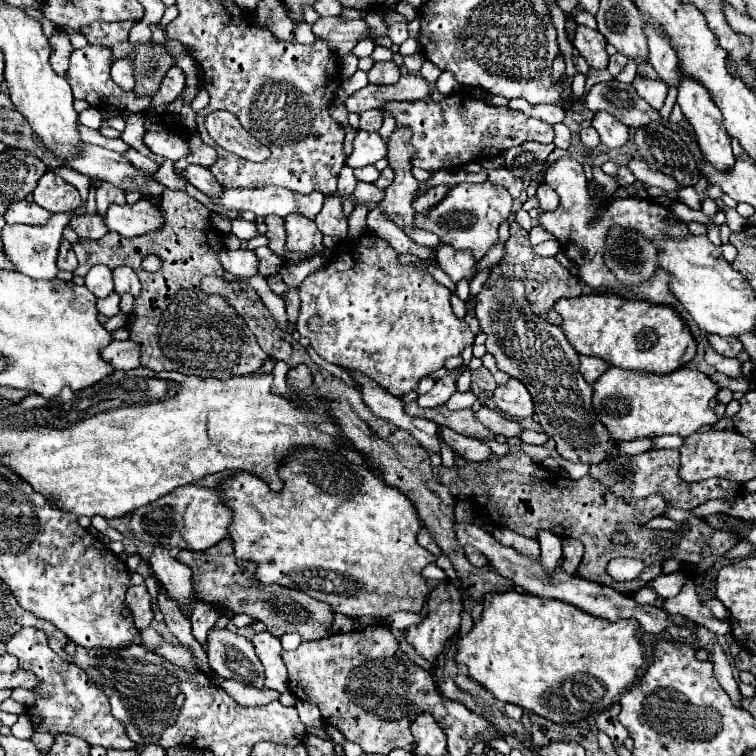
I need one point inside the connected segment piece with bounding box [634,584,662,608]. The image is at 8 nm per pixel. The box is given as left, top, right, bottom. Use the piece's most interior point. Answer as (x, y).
(646, 595)

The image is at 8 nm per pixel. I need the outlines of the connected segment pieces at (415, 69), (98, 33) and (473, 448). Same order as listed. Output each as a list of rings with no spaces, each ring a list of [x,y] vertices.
[[[420,52],[412,54],[412,56],[404,56],[404,64],[406,64],[406,70],[410,74],[418,74],[422,64],[424,64],[424,56],[420,56]]]
[[[94,22],[88,28],[84,28],[82,34],[86,36],[88,44],[108,48],[112,52],[112,62],[116,62],[134,52],[133,46],[128,40],[132,26],[134,26],[134,22],[120,22],[120,24]]]
[[[442,428],[442,438],[456,454],[460,454],[468,460],[486,460],[492,456],[492,450],[486,444],[482,444],[480,440],[470,438],[470,436],[462,436],[450,428]]]

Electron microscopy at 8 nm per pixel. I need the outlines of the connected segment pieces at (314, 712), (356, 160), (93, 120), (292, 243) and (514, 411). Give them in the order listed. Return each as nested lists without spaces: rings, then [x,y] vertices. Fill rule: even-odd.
[[[298,700],[295,707],[299,713],[300,720],[305,726],[314,728],[322,728],[324,726],[324,719],[316,705]]]
[[[360,130],[354,138],[354,152],[346,160],[350,168],[362,168],[368,164],[376,164],[380,158],[386,158],[388,144],[378,132]]]
[[[88,108],[80,114],[80,124],[88,126],[88,128],[94,128],[94,130],[100,130],[102,126],[102,118],[100,118],[100,112],[96,108]]]
[[[290,214],[290,216],[284,216],[284,222],[286,222],[286,232],[288,232],[288,242],[286,242],[288,250],[304,252],[306,256],[314,256],[322,252],[324,234],[318,230],[314,220],[300,214]]]
[[[510,378],[504,386],[498,386],[494,392],[494,404],[500,412],[512,418],[528,418],[534,414],[534,404],[520,380]]]

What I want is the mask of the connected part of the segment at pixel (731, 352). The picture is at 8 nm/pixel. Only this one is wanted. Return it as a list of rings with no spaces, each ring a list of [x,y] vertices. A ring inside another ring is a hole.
[[[710,334],[710,336],[706,336],[708,338],[708,342],[710,342],[710,346],[720,354],[720,356],[738,356],[744,348],[742,348],[742,344],[740,344],[740,340],[736,340],[736,338],[722,338],[722,336],[716,336],[716,334]]]

